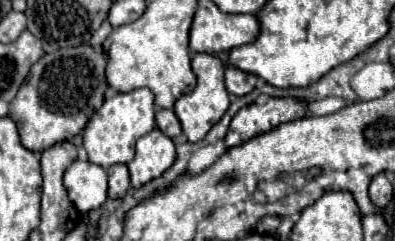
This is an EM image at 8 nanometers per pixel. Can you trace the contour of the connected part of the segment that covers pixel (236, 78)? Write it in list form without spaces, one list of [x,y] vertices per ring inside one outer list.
[[[232,64],[226,66],[226,88],[230,94],[236,94],[236,96],[244,96],[248,92],[254,90],[258,78],[250,72],[244,72]]]

